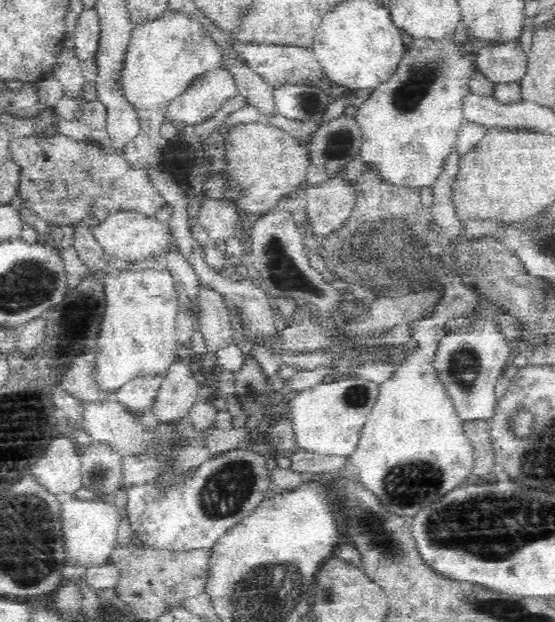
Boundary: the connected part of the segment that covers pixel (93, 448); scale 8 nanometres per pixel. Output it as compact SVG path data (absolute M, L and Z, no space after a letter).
M95 439L80 451L83 486L97 494L114 494L120 484L121 455Z

